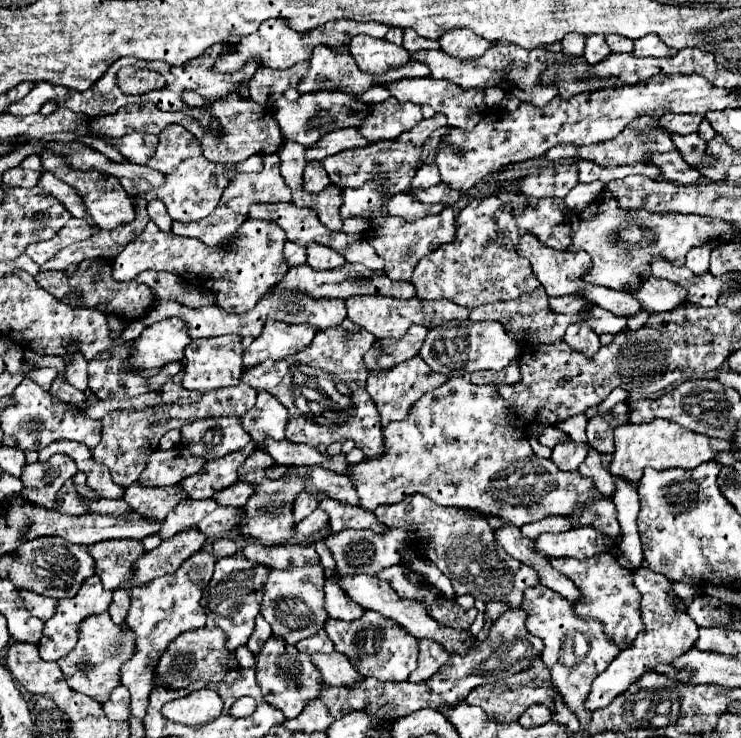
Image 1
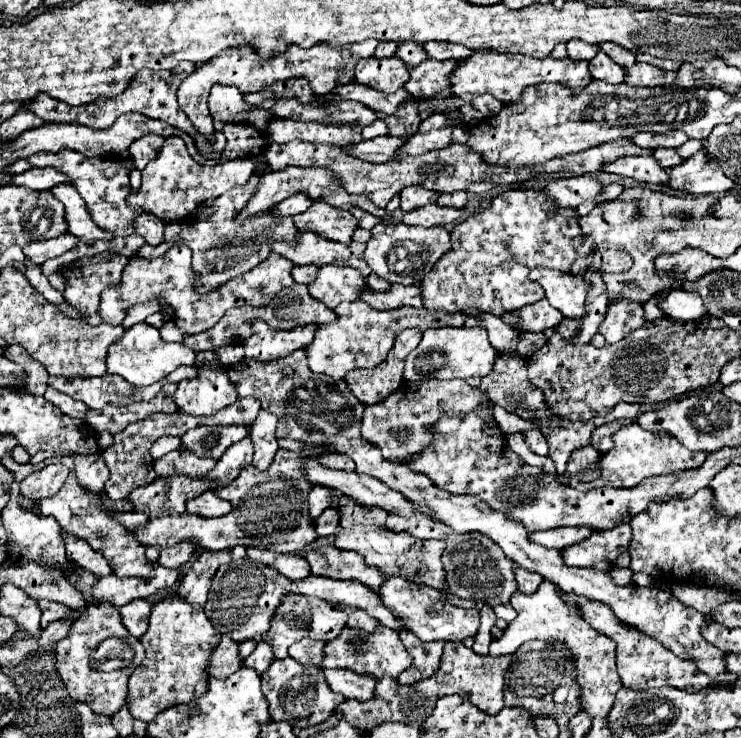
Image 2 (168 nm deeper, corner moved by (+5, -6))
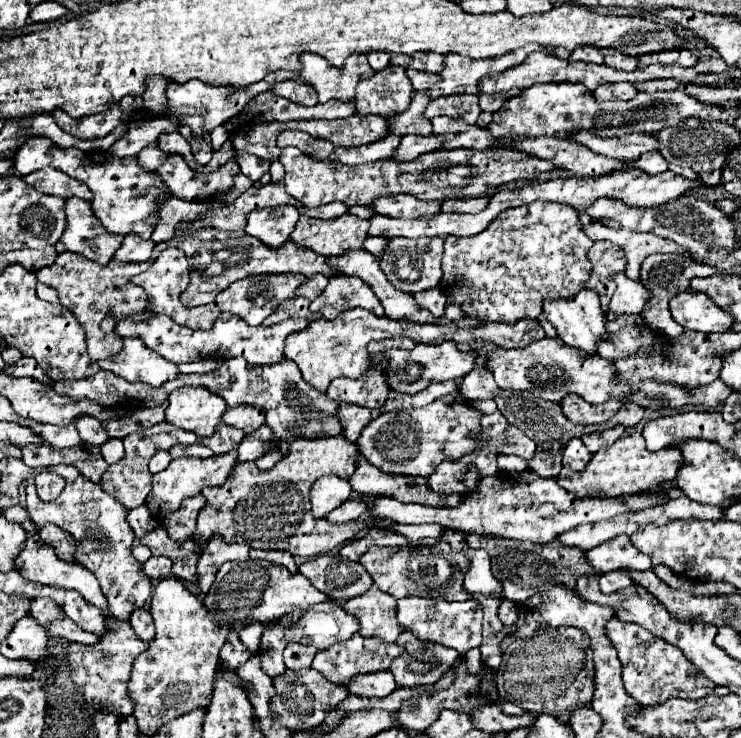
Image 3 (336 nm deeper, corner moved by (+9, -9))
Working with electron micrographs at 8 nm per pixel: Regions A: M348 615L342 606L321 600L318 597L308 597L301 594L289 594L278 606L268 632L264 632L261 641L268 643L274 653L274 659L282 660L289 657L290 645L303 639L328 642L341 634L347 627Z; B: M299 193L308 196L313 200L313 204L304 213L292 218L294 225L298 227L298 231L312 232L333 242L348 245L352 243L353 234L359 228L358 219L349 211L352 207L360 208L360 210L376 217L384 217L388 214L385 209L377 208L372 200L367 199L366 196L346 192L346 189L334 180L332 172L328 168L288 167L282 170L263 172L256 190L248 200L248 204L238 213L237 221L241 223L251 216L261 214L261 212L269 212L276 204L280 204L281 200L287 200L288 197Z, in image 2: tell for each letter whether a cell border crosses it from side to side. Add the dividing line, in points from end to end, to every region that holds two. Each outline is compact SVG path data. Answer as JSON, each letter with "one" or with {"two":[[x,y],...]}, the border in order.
{"A":"one","B":{"two":[[313,201],[321,200],[348,211]]}}

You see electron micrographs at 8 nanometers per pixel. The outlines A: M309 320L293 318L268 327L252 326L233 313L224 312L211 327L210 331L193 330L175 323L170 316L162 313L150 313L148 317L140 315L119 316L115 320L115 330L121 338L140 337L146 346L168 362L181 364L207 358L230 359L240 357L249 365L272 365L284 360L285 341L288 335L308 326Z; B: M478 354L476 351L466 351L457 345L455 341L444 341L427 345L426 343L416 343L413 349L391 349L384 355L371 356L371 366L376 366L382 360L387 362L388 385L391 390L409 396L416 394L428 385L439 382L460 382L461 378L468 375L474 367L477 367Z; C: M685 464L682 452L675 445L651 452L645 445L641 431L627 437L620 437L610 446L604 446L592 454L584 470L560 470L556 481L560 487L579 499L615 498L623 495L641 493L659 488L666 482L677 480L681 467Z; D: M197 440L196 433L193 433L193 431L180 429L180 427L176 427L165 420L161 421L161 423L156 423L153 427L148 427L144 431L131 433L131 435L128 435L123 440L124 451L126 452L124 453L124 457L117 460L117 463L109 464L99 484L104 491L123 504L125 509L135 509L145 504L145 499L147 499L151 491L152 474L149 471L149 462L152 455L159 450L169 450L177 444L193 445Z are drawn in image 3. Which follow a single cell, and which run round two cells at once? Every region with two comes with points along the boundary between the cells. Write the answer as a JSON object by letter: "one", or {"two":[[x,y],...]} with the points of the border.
{"A":"one","B":"one","C":"one","D":"one"}

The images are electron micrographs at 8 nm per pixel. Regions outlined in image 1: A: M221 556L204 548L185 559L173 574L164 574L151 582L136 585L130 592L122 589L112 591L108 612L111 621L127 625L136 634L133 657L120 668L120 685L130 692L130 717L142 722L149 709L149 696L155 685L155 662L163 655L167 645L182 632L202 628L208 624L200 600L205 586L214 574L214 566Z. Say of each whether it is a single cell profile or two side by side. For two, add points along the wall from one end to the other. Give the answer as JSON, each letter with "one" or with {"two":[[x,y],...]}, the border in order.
{"A":{"two":[[129,592],[129,607],[124,623]]}}

